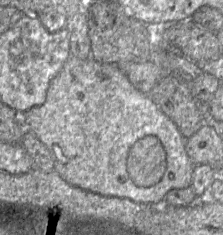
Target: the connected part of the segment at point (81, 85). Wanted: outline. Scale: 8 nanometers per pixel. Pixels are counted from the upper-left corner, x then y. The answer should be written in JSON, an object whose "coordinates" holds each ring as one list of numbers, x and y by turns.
{"coordinates":[[70,56,51,80,45,102,22,114,21,121,49,150,54,171,72,186,146,205,162,205,170,190,192,186,195,164,186,152,186,139,177,125,148,94,137,90,117,65,97,62,91,56,85,60]]}

